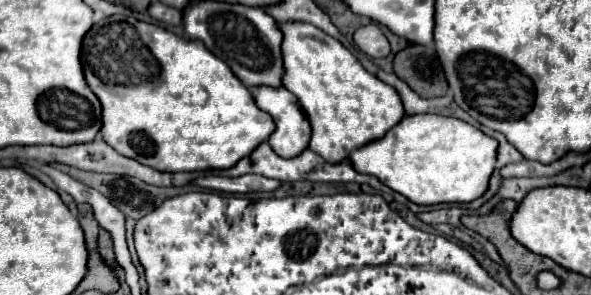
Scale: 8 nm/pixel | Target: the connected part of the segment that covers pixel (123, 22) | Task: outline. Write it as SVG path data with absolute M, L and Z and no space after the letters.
M104 16L86 32L80 62L90 90L102 104L100 136L118 154L154 170L200 172L230 168L274 132L270 114L256 106L250 90L234 78L226 62L210 54L202 42L176 36L162 26L136 20L134 16Z

